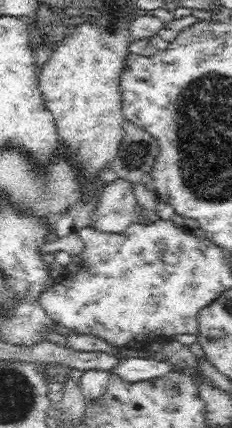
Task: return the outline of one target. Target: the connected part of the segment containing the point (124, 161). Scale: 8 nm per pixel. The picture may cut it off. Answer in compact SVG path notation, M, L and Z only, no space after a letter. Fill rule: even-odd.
M125 119L123 122L123 140L112 169L118 178L138 183L142 175L150 174L154 169L160 146L144 128Z

